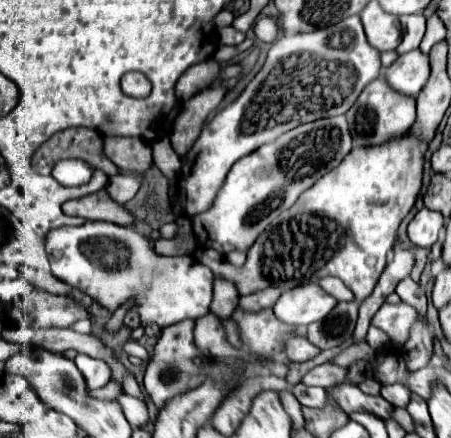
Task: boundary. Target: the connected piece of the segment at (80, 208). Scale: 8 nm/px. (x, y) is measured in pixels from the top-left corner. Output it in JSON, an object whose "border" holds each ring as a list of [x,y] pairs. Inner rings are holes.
{"border":[[[98,190],[80,200],[70,200],[64,204],[64,212],[70,216],[80,216],[86,220],[108,220],[120,226],[130,226],[132,216],[114,200],[108,198],[106,190]]]}

